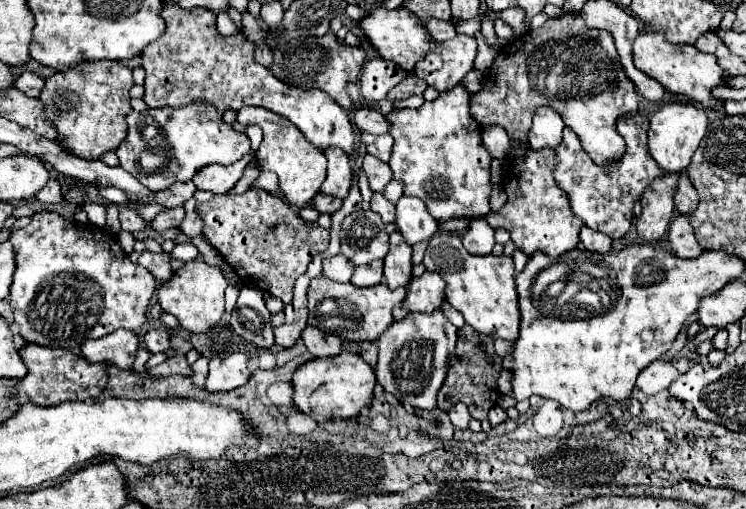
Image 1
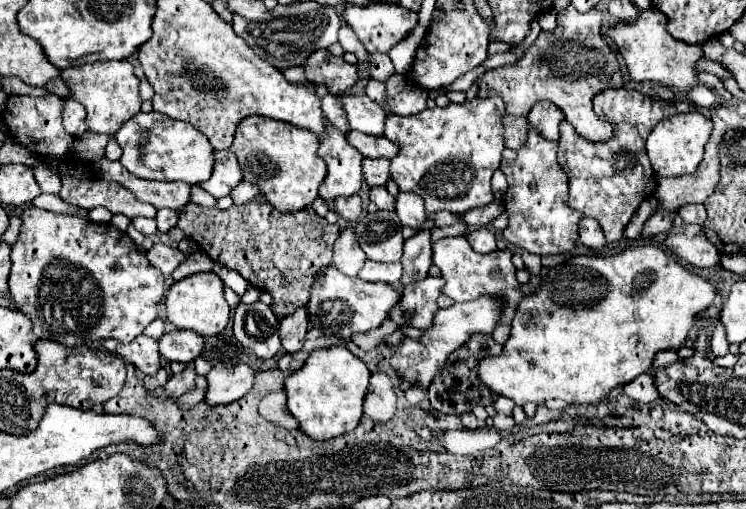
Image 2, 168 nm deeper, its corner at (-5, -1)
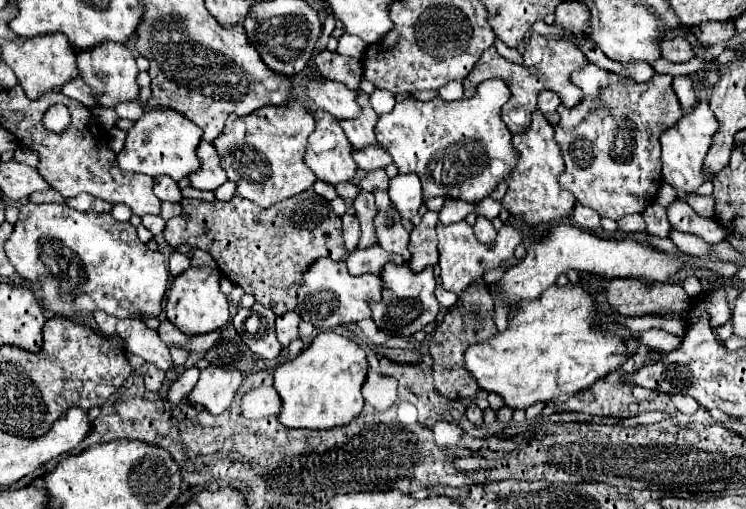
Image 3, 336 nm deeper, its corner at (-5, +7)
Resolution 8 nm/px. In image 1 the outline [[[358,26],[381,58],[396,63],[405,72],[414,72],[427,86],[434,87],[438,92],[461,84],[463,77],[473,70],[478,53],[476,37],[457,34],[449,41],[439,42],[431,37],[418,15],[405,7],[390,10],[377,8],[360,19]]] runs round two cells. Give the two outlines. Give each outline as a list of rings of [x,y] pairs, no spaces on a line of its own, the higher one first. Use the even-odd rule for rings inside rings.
[[[405,7],[398,9],[377,8],[360,19],[358,24],[369,42],[378,50],[379,56],[401,66],[405,72],[414,72],[418,62],[425,59],[429,51],[438,46],[439,41],[433,39],[418,15]]]
[[[457,34],[429,51],[425,59],[416,64],[414,74],[427,86],[443,92],[461,84],[463,77],[473,70],[477,53],[476,37]]]

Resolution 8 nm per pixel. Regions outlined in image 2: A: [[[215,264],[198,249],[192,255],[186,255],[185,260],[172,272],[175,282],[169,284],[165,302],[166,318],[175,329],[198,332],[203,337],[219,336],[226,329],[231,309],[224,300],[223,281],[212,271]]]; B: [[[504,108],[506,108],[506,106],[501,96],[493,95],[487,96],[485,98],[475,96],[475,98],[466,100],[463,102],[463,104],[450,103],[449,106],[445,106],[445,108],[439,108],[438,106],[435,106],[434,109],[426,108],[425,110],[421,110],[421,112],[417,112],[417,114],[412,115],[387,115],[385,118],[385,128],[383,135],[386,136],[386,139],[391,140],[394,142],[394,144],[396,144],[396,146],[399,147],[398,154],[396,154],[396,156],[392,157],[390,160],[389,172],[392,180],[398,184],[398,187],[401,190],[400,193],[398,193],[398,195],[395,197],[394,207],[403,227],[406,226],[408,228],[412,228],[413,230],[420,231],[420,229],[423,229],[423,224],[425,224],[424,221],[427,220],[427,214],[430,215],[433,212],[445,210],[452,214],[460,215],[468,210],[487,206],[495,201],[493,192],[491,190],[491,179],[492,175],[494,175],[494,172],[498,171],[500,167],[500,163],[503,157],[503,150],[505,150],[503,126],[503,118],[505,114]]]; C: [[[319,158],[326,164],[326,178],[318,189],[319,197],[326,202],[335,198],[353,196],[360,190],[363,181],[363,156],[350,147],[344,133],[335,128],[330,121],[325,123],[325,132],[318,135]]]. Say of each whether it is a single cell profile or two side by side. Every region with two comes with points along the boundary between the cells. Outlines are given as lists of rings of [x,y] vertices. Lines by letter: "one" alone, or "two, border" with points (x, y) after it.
A: two, border (211, 271), (191, 273), (175, 281)
B: two, border (401, 191), (413, 191), (419, 195), (423, 200), (423, 207), (427, 213)
C: one

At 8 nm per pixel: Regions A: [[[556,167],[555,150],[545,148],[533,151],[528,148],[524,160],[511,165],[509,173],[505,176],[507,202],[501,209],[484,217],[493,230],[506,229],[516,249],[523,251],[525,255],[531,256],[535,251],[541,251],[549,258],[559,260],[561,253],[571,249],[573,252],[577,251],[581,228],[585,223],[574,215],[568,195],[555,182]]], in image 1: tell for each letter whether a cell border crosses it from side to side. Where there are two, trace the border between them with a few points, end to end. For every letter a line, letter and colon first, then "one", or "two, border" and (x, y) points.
A: one

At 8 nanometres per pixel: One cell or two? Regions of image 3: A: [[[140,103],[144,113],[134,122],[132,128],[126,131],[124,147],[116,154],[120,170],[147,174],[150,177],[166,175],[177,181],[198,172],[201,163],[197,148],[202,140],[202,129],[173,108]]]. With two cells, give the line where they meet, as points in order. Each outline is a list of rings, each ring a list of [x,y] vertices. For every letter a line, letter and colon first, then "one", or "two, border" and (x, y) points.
A: one

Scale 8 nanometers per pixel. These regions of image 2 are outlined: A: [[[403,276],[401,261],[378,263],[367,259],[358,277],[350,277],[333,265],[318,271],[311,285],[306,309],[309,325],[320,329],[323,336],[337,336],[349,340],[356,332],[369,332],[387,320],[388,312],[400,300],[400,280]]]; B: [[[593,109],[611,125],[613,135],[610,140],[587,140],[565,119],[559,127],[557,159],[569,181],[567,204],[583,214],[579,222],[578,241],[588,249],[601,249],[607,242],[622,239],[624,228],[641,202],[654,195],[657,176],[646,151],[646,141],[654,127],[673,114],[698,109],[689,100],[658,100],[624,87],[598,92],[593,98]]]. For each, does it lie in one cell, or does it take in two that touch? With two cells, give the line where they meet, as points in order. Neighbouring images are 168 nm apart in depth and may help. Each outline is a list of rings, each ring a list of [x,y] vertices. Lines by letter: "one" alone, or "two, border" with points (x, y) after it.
A: two, border (357, 277), (368, 281), (382, 281), (397, 287)
B: two, border (583, 217), (592, 217), (600, 226), (607, 241)

